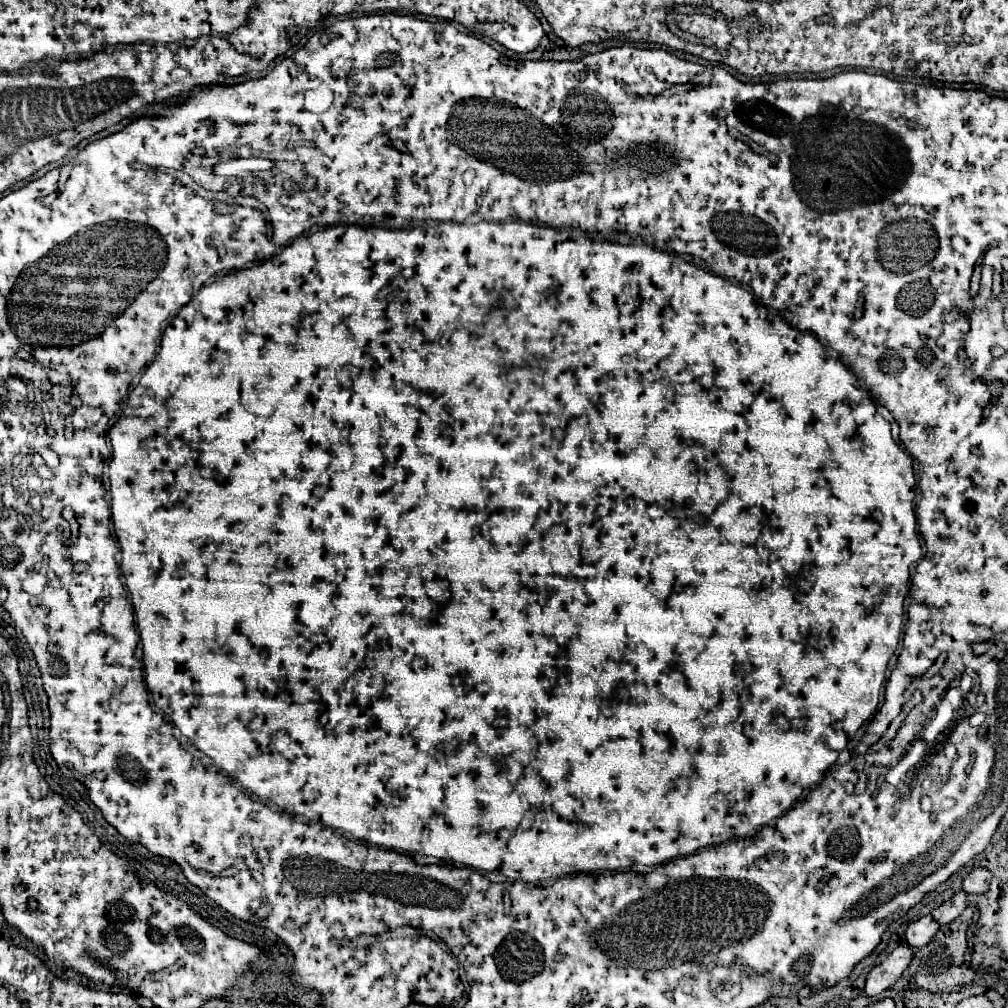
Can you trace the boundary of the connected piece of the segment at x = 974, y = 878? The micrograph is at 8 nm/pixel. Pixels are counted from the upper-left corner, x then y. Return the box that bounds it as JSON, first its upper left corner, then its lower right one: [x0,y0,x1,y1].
[964,868,992,894]

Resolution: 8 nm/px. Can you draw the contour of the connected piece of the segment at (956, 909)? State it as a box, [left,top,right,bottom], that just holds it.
[932,890,966,924]

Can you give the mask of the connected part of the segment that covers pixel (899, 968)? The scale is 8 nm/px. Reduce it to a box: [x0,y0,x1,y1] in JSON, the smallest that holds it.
[864,946,914,996]

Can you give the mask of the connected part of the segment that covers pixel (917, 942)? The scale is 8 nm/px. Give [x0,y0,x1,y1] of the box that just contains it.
[906,914,940,948]

